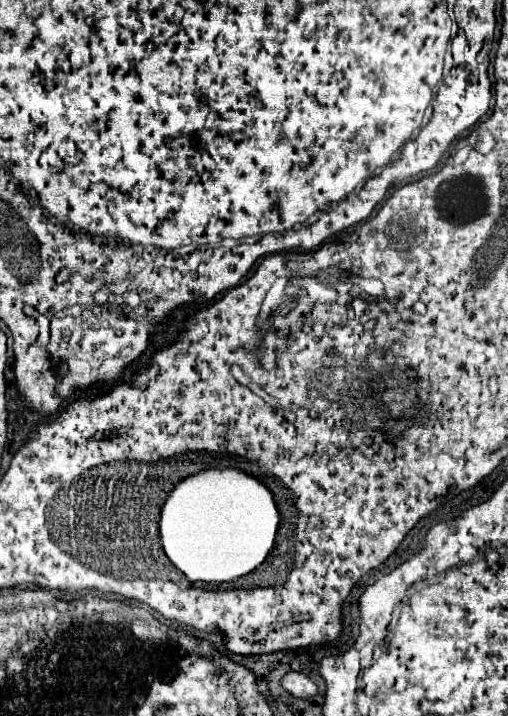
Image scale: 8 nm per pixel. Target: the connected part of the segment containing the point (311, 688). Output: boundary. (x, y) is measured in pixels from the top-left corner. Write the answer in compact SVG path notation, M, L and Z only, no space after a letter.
M289 672L281 684L289 694L297 698L313 698L317 694L317 684L303 672Z

